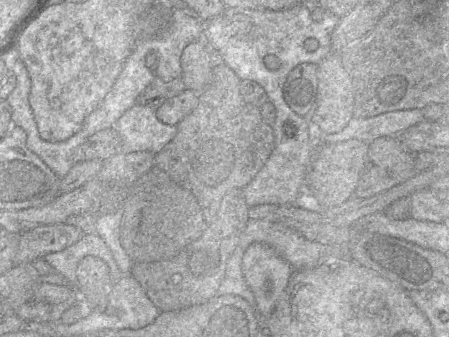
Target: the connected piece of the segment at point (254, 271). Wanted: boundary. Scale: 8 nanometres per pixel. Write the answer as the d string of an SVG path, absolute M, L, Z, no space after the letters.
M260 242L250 244L242 258L245 281L254 295L258 315L269 315L294 272L274 249Z

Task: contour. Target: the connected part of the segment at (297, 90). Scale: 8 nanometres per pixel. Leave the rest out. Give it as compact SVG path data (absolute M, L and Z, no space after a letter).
M301 63L288 74L283 85L283 96L289 107L304 117L316 108L318 94L318 65Z

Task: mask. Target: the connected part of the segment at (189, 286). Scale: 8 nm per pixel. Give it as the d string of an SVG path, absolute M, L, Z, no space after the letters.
M232 189L223 197L214 220L207 225L199 239L186 246L174 258L134 263L131 275L160 312L176 311L205 303L216 296L225 276L227 262L249 219L249 206L242 189Z

